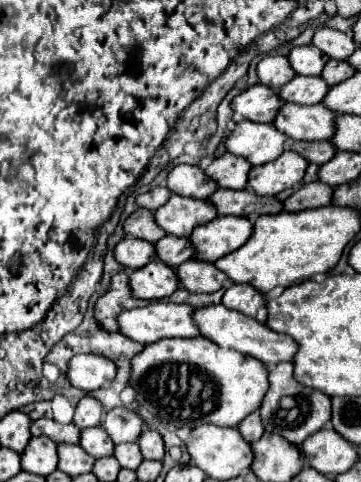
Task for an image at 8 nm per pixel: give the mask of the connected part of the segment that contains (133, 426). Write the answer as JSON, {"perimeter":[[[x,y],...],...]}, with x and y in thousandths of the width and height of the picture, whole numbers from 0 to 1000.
{"perimeter":[[[307,846],[291,859],[291,876],[280,880],[319,921],[335,917],[380,917],[380,905],[396,896],[396,867],[363,846]]]}

